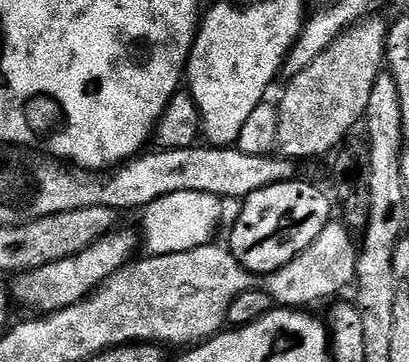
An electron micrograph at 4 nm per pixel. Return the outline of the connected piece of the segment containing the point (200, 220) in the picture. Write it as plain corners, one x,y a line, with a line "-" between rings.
185,191
169,193
165,197
157,197
147,207
142,208
143,227
141,226
141,243
146,254
168,255
169,253
189,253
189,249
204,247
216,237
219,218
223,215
224,200
213,193

